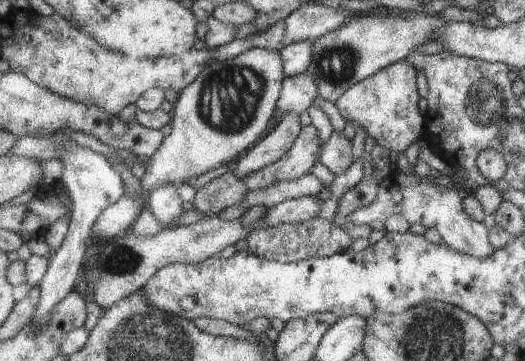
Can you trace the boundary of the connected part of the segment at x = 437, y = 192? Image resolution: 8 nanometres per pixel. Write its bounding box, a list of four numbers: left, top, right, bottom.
[349,169,495,258]

